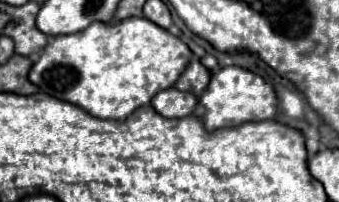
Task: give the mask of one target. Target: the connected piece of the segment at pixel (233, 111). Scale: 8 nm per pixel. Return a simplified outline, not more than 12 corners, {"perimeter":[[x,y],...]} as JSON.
{"perimeter":[[221,68],[199,100],[209,132],[271,120],[277,96],[261,76]]}

